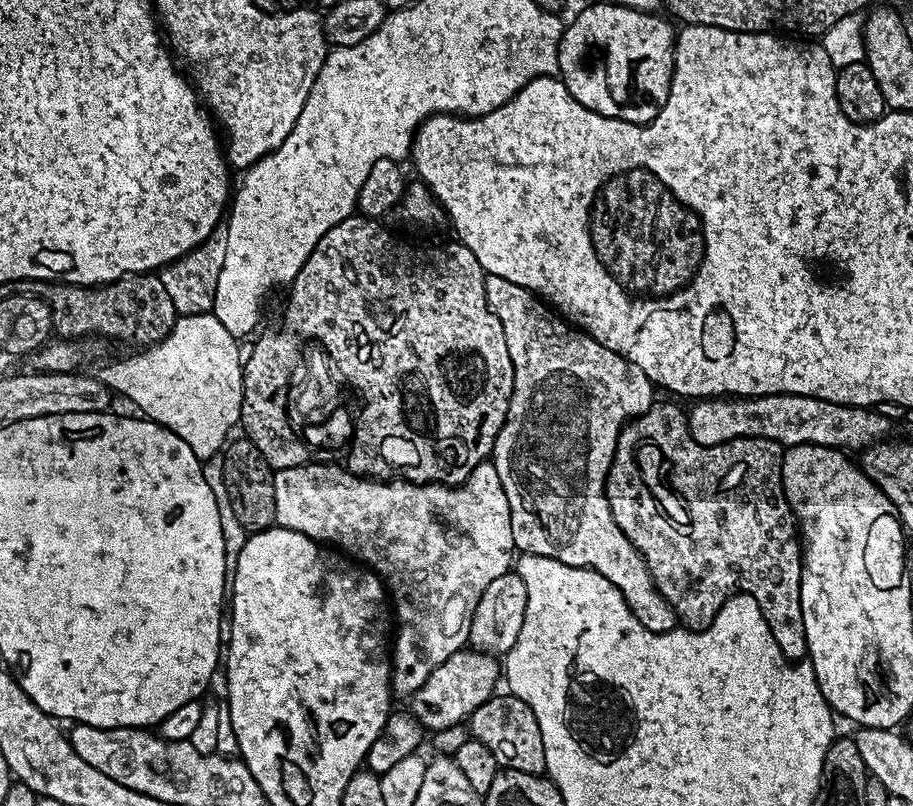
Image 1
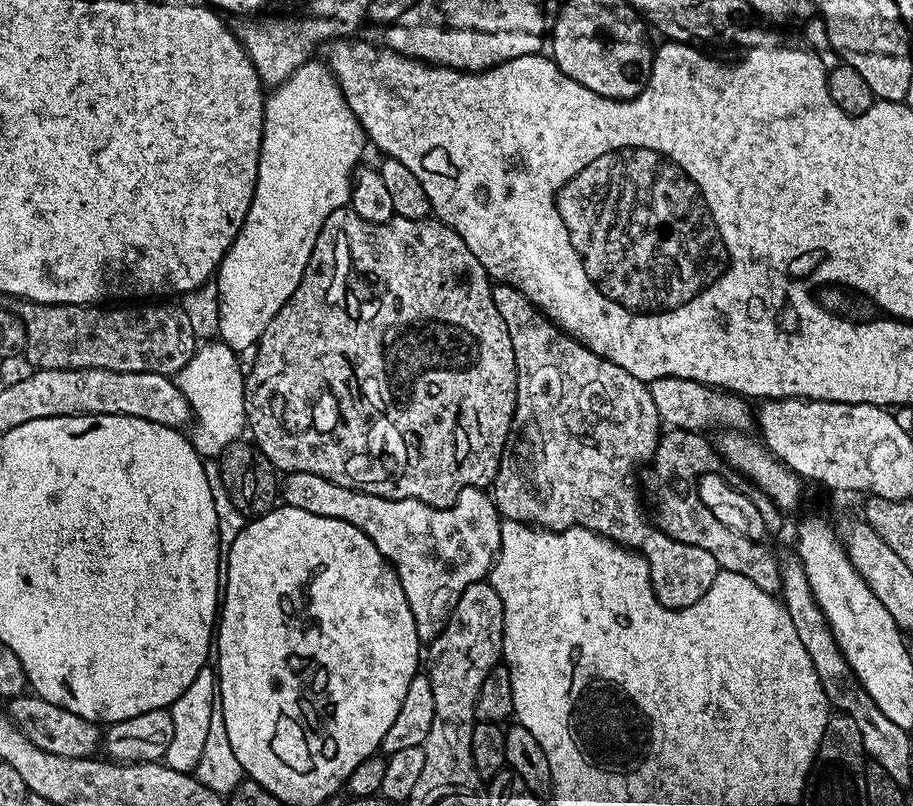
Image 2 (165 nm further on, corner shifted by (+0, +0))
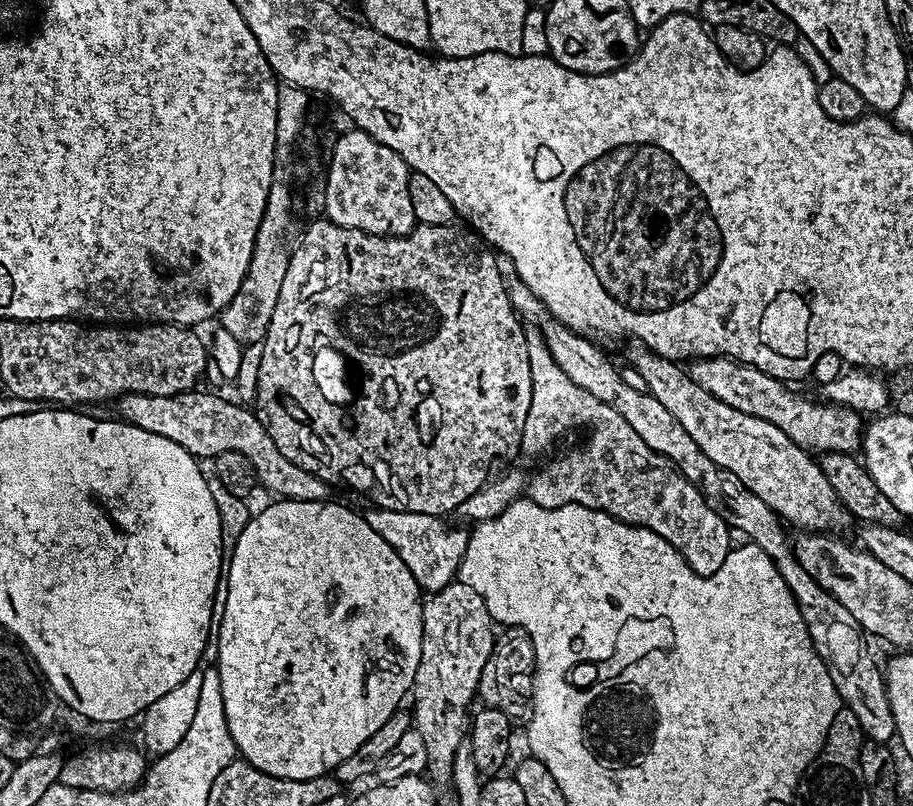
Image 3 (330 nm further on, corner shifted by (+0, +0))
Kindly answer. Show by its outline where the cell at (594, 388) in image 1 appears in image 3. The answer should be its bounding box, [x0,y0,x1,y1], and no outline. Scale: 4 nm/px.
[520,331,734,576]

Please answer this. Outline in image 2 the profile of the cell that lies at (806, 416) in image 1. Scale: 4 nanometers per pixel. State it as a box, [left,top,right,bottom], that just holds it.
[649,378,754,432]

